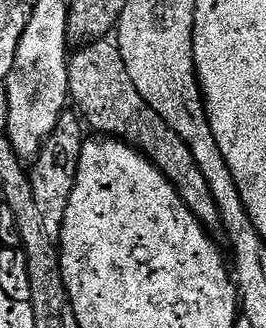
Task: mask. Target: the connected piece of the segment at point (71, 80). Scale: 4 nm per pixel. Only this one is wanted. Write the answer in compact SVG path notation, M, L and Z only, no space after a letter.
M105 39L77 48L68 62L68 91L71 104L77 105L75 108L79 116L89 126L92 124L97 134L126 141L143 153L156 164L158 171L164 173L164 178L178 191L182 203L190 207L192 214L203 225L220 225L220 212L198 163L194 163L194 155L190 155L190 147L186 147L179 135L164 122L162 115L158 115L158 111L151 109L146 99L138 95L138 87L134 87L134 79L130 79L130 71L126 71L126 63L122 63L122 55L116 44Z

